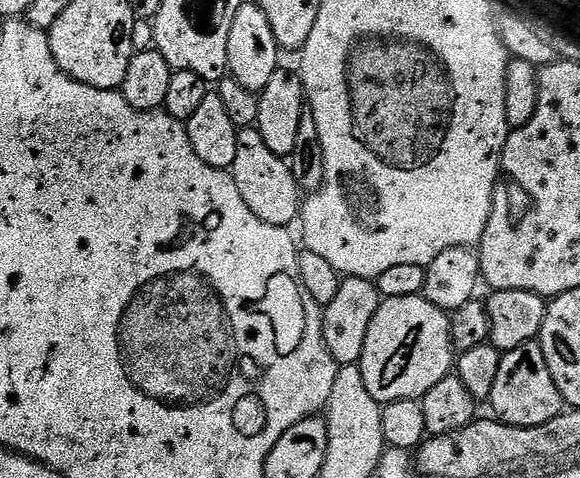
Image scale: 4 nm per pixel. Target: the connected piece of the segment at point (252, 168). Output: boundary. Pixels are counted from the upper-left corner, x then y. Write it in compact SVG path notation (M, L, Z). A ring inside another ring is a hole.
M243 128L239 132L237 160L233 160L230 173L237 184L237 189L245 199L245 204L253 211L253 216L265 220L265 224L277 224L290 227L291 221L301 214L301 182L296 171L287 167L286 157L274 154L263 142L258 129Z

